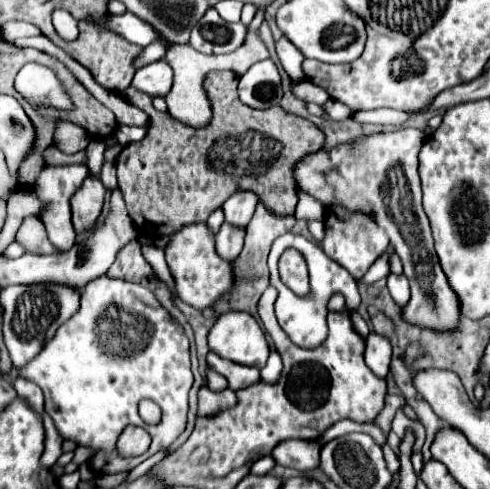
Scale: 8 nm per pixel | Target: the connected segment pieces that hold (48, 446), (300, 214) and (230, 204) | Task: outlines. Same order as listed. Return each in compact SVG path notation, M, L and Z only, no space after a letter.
M43 413L43 421L45 421L45 451L41 455L41 463L43 467L51 469L55 465L55 461L59 459L61 451L61 443L63 437L59 435L59 431L55 431L55 425L51 423L51 417L47 413Z
M299 201L297 209L295 209L295 219L297 221L323 221L325 209L315 201Z
M237 191L223 205L225 221L231 223L233 227L245 229L247 223L251 221L251 217L253 217L253 213L255 213L255 207L257 207L255 193L251 193L251 191Z

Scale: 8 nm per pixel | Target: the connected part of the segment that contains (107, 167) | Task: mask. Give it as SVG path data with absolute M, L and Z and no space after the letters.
M105 163L103 165L103 177L101 177L103 185L107 189L117 189L117 175L115 175L115 164L114 163Z

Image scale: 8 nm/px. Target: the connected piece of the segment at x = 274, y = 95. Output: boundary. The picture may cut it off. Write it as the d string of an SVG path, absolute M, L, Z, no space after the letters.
M271 59L255 63L239 81L239 99L253 109L279 105L281 97L281 75Z

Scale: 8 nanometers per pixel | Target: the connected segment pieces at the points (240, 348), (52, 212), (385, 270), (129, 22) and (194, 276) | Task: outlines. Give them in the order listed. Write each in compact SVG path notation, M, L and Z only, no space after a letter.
M241 311L221 315L209 331L209 349L229 361L257 361L261 369L269 357L269 345L259 323Z
M63 165L63 175L51 175L51 187L47 187L47 195L39 195L47 203L41 221L47 229L51 245L59 251L69 251L75 243L69 199L87 177L87 165Z
M389 245L385 253L377 259L377 263L367 271L367 275L363 275L363 277L361 277L361 281L363 281L365 285L371 285L371 283L375 283L375 281L379 281L379 279L387 277L387 275L390 274L389 257L394 253L395 251L393 247Z
M133 13L109 15L107 27L113 29L115 33L119 33L121 37L125 37L129 43L135 43L135 45L141 45L141 47L147 47L147 45L151 45L159 39L159 33L151 27L151 23L139 19Z
M193 223L171 235L171 243L165 249L165 259L169 265L169 271L175 279L175 293L181 301L205 309L211 307L213 301L223 297L233 283L233 267L229 261L223 261L215 253L215 237L207 229L205 223Z

